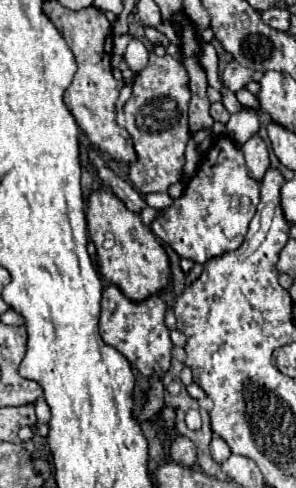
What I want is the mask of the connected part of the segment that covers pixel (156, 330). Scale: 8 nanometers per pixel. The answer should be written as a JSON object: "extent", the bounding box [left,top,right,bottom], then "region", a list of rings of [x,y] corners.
{"extent":[100,285,172,377],"region":[[[110,285],[102,293],[102,315],[100,315],[100,335],[104,343],[116,347],[128,363],[138,369],[144,377],[164,377],[164,373],[170,367],[172,359],[172,341],[168,337],[168,327],[164,325],[164,313],[166,303],[152,295],[146,301],[134,303],[122,295],[122,291],[116,285]]]}

